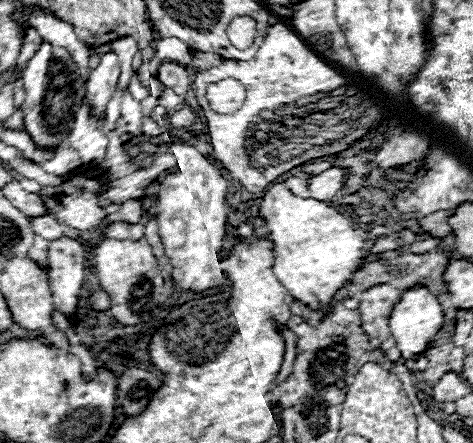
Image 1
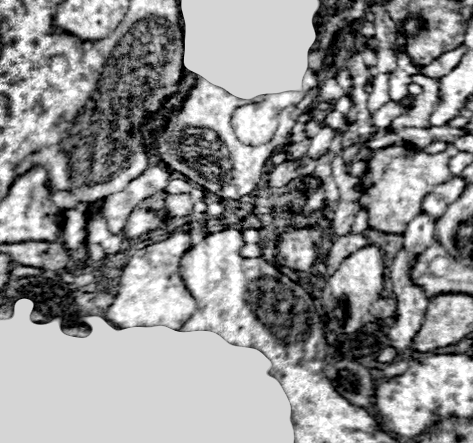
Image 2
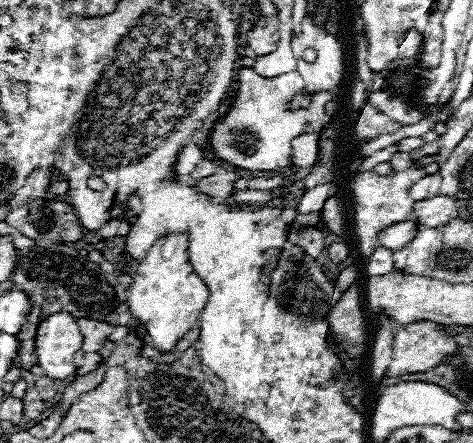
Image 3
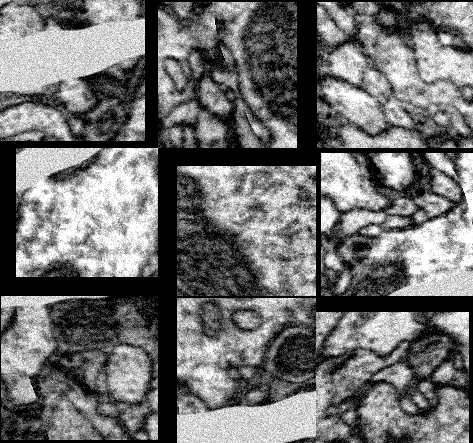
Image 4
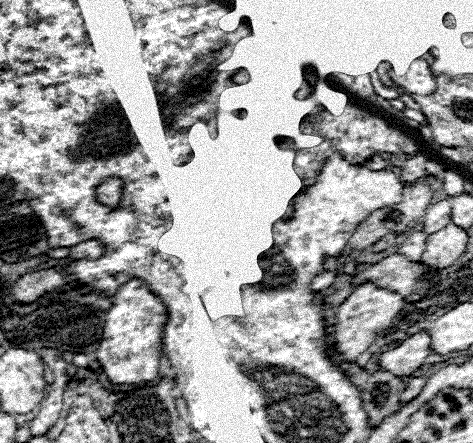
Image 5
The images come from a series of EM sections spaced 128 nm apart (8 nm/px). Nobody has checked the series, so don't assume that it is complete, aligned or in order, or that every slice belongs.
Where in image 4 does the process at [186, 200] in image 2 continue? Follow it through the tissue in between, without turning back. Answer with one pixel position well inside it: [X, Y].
[434, 205]

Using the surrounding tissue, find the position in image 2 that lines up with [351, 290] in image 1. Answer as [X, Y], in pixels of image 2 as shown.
[122, 316]

